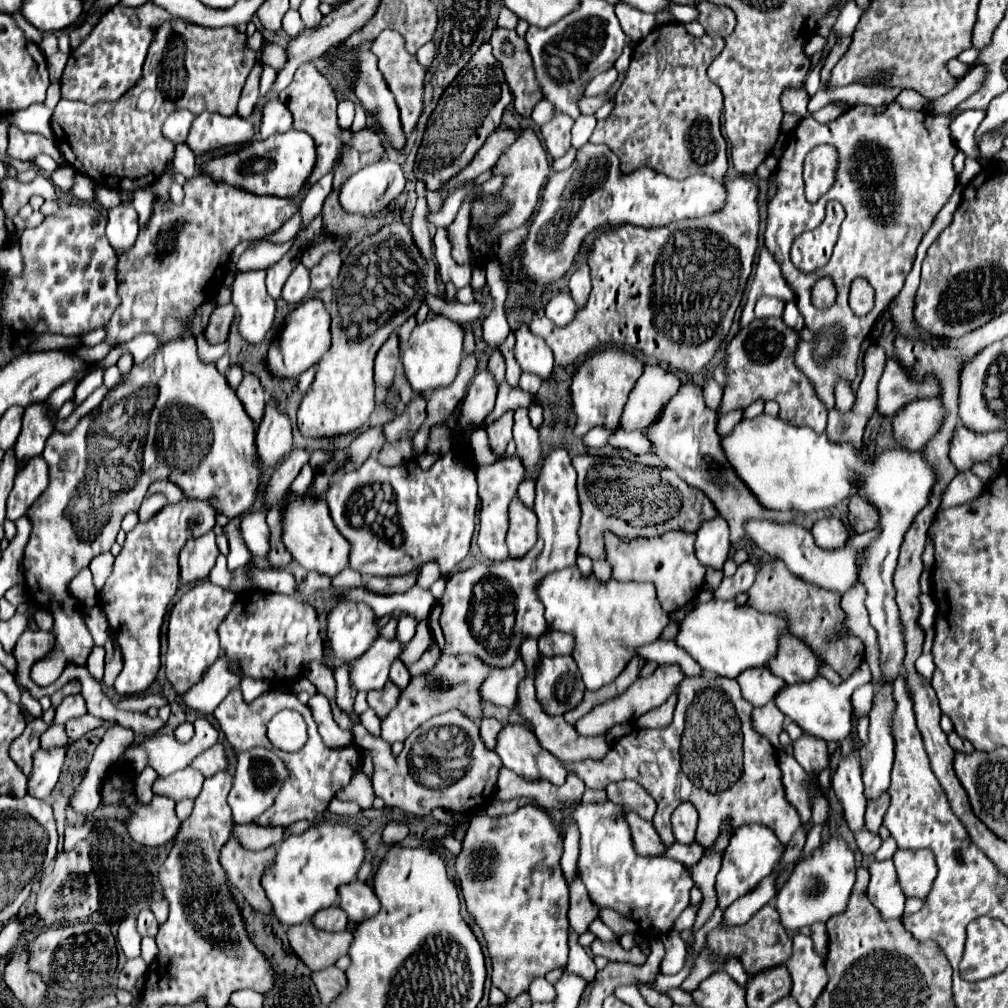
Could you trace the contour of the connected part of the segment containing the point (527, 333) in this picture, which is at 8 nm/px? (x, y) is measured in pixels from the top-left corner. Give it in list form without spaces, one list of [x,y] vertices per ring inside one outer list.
[[[518,323],[516,335],[516,361],[520,363],[522,371],[536,373],[546,379],[554,369],[554,355],[552,349],[544,343],[544,339],[536,337],[526,323]]]

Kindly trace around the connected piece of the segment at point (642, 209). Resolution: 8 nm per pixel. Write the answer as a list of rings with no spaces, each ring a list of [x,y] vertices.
[[[586,143],[584,147],[580,147],[576,151],[576,159],[570,165],[570,169],[572,169],[572,175],[564,187],[560,187],[560,189],[558,189],[558,185],[544,187],[540,207],[534,215],[532,227],[522,245],[520,269],[526,273],[526,277],[530,277],[534,283],[540,283],[540,285],[550,285],[550,283],[562,279],[570,271],[584,237],[596,227],[604,227],[604,225],[616,227],[622,223],[632,223],[632,225],[642,225],[642,227],[660,227],[660,225],[668,225],[672,221],[704,217],[704,215],[722,211],[724,203],[726,203],[726,181],[716,181],[710,175],[692,175],[684,181],[676,181],[676,179],[670,179],[648,167],[642,167],[642,169],[636,169],[636,171],[624,175],[624,173],[620,173],[618,157],[604,145]]]

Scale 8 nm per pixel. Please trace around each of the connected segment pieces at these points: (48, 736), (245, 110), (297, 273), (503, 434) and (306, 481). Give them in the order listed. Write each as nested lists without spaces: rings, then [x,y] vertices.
[[[50,725],[50,729],[42,735],[42,749],[50,751],[52,747],[68,747],[70,739],[64,731],[64,725]]]
[[[256,65],[242,89],[242,97],[240,97],[240,103],[238,103],[238,109],[236,109],[236,115],[242,117],[242,119],[248,119],[254,111],[254,105],[258,103],[260,99],[260,93],[258,93],[258,81],[260,81],[260,65]]]
[[[298,265],[282,287],[282,299],[288,303],[302,303],[310,289],[310,275],[304,265]]]
[[[506,411],[498,421],[494,421],[492,425],[486,427],[488,437],[490,437],[490,447],[500,457],[504,455],[506,445],[512,441],[512,415],[514,415],[514,411]]]
[[[304,465],[300,475],[294,479],[294,483],[290,485],[290,491],[294,493],[306,493],[310,487],[312,487],[312,479],[314,479],[314,473],[316,469],[312,469],[310,465]]]

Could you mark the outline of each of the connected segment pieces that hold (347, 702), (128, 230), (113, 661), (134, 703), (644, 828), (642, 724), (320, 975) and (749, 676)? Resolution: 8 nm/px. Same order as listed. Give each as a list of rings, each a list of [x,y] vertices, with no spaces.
[[[342,665],[334,671],[334,679],[336,679],[336,703],[340,707],[342,713],[354,713],[354,691],[350,687],[350,679],[348,679],[348,665]]]
[[[118,205],[108,211],[106,237],[116,251],[128,251],[138,235],[138,213],[132,205]]]
[[[112,639],[106,641],[104,645],[106,649],[106,673],[104,673],[104,683],[106,685],[112,685],[118,677],[118,673],[122,671],[122,655],[120,655],[120,649],[116,647],[116,643]]]
[[[140,695],[140,697],[126,697],[122,701],[118,701],[118,709],[124,709],[124,711],[140,711],[140,713],[146,713],[146,709],[150,707],[164,707],[168,701],[162,697],[162,695]]]
[[[624,811],[624,819],[630,823],[632,843],[638,855],[662,855],[664,845],[650,821],[644,821],[634,811]]]
[[[674,691],[674,695],[670,695],[666,703],[662,703],[660,707],[656,707],[656,709],[640,715],[636,719],[636,727],[640,727],[640,729],[668,727],[672,723],[672,713],[674,713],[674,707],[676,707],[676,699],[678,699],[678,693]]]
[[[328,967],[328,969],[312,973],[312,981],[314,981],[324,1005],[330,1005],[332,999],[338,999],[340,993],[344,991],[344,987],[348,985],[346,973],[340,971],[338,967]]]
[[[754,667],[740,673],[738,683],[742,687],[742,695],[754,707],[764,707],[766,703],[774,701],[780,693],[780,687],[786,687],[784,679],[772,675],[768,667]]]

